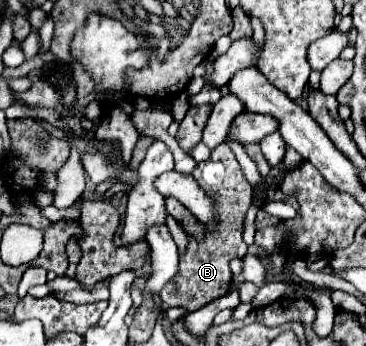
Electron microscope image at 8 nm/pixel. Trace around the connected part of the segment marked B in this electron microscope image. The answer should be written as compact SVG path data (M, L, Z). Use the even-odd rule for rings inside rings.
M199 163L197 169L193 171L193 177L199 181L199 185L207 191L207 195L211 195L217 201L219 231L217 233L207 231L207 239L203 243L197 243L193 239L189 241L189 249L179 257L179 273L159 293L165 309L167 307L183 307L187 311L197 311L203 305L211 303L213 299L227 295L231 291L229 261L247 253L247 245L243 241L243 219L245 219L245 213L247 213L247 209L251 205L251 197L253 197L253 189L251 189L249 181L245 181L239 165L235 165L233 169L235 171L231 173L231 177L225 177L225 179L205 177L203 163Z

